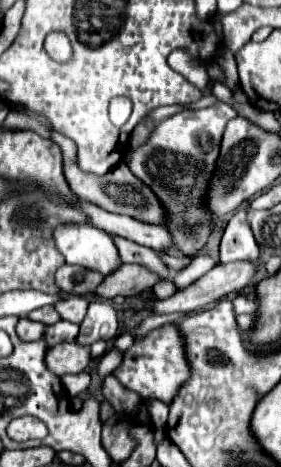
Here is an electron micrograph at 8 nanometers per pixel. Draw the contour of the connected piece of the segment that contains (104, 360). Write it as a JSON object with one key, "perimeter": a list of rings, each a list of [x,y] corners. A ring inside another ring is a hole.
{"perimeter":[[[110,348],[110,350],[100,358],[100,364],[98,364],[98,374],[100,374],[100,378],[104,378],[106,374],[114,372],[114,370],[120,366],[120,360],[122,360],[122,350]]]}

